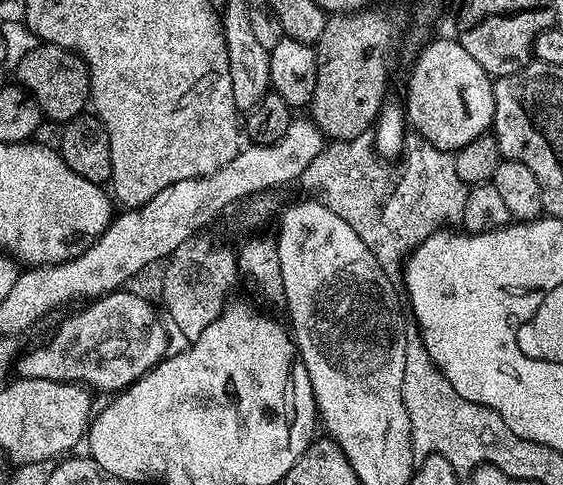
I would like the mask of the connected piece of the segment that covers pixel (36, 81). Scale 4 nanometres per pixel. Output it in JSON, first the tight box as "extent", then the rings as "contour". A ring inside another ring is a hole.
{"extent":[17,44,90,124],"contour":[[[34,44],[18,62],[17,81],[28,93],[36,96],[43,115],[57,124],[71,122],[87,109],[90,102],[90,69],[86,62],[70,50],[49,44]]]}

